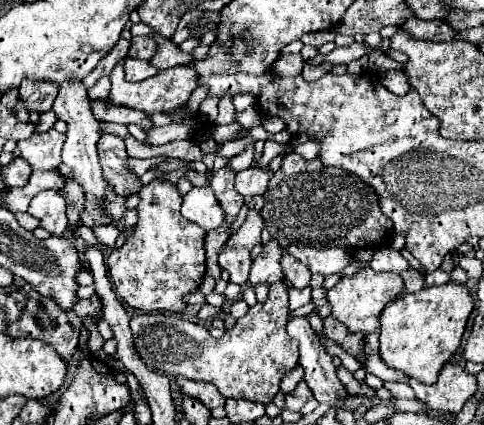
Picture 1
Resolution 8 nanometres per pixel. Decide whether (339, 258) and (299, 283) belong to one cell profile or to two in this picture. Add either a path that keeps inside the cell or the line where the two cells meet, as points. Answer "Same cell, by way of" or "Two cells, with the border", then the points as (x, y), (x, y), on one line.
Two cells, with the border (285, 252), (298, 259), (299, 262), (304, 263), (313, 274)

